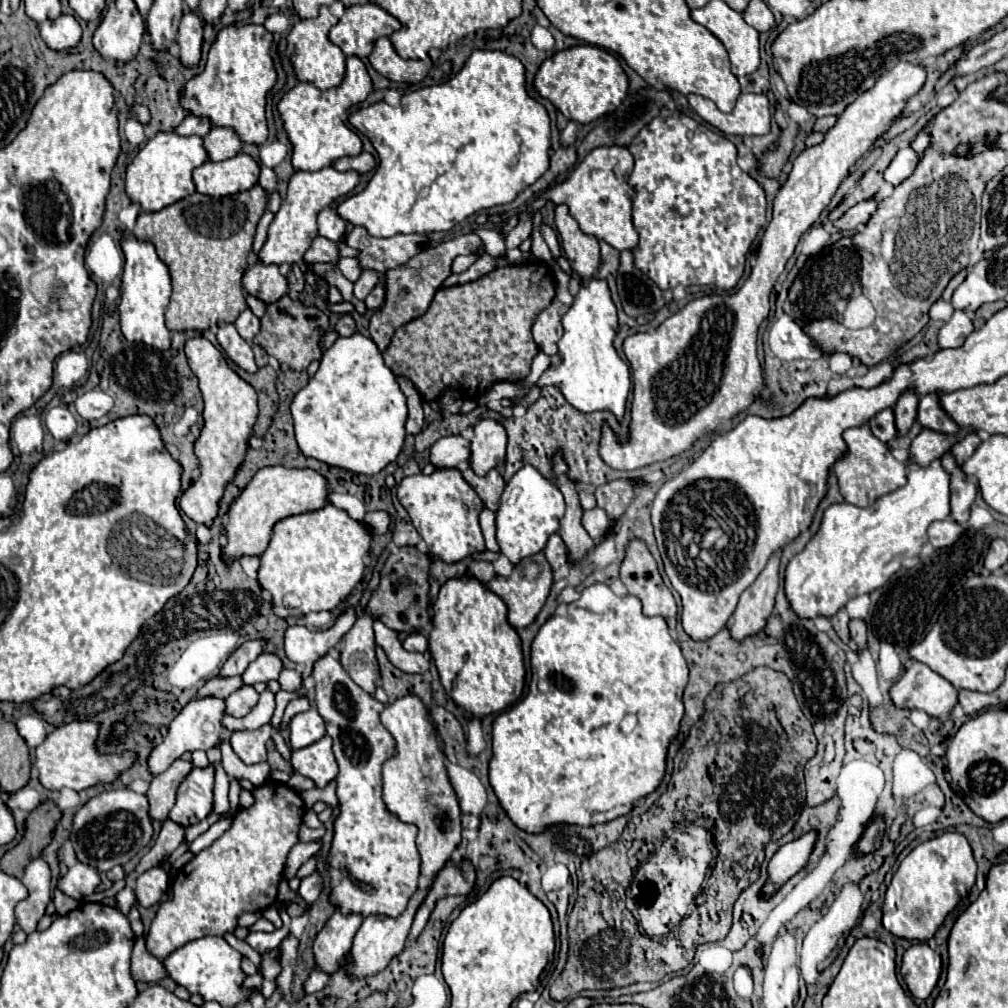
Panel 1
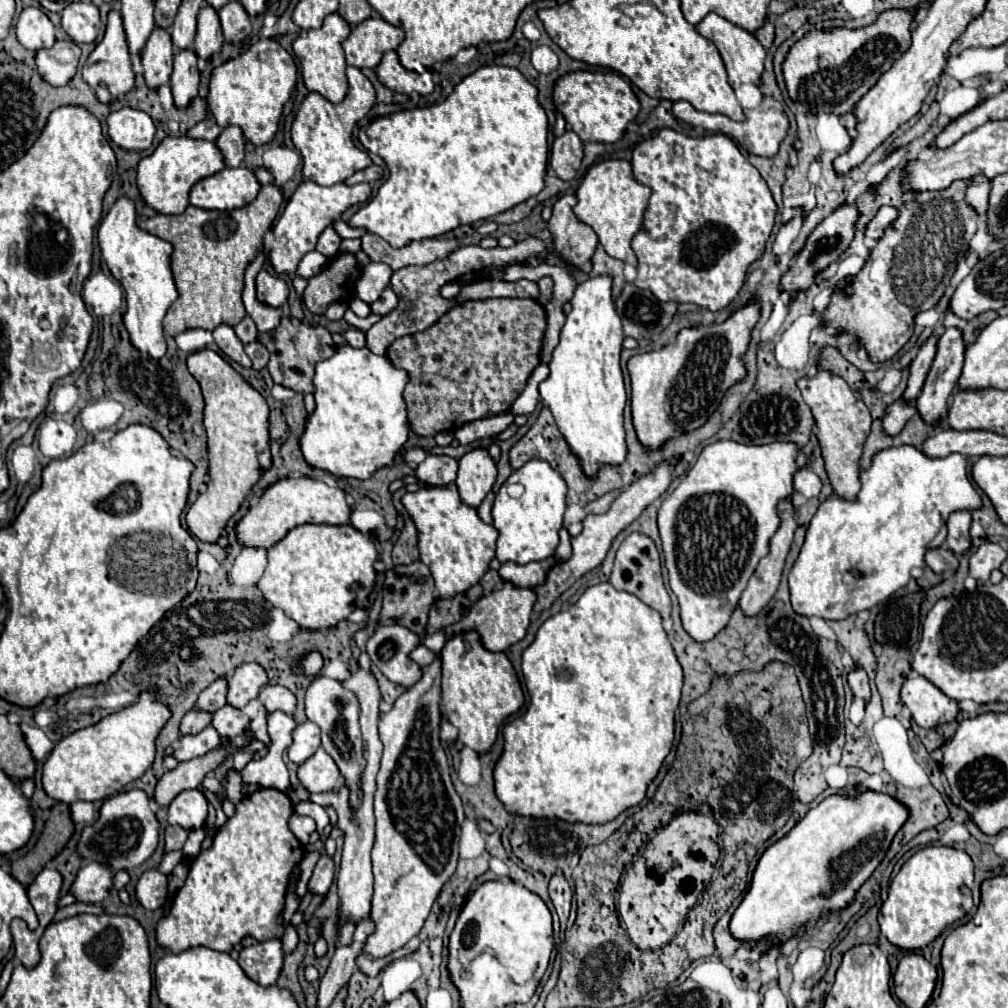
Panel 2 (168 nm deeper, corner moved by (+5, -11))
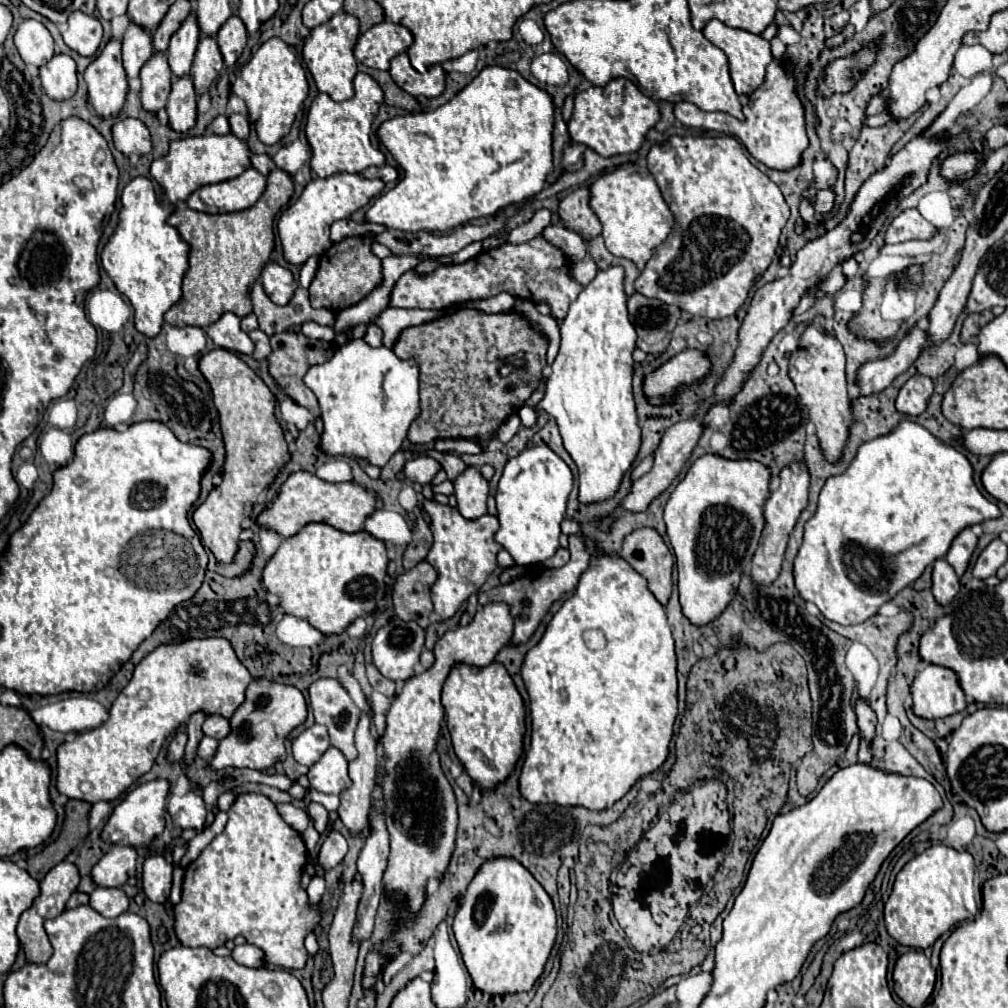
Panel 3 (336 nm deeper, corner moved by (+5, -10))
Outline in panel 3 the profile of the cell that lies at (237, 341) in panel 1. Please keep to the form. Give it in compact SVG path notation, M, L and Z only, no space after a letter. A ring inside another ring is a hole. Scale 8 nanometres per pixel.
M231 312L223 314L215 324L211 324L207 328L207 334L219 348L247 354L247 356L253 354L253 344L249 340L249 336L239 328L239 318Z

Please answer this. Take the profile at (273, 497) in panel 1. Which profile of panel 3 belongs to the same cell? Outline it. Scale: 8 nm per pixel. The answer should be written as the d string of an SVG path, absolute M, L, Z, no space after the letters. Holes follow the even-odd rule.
M295 472L283 482L271 506L257 516L257 524L281 534L283 538L297 534L305 524L311 522L325 522L341 532L359 532L363 530L365 518L375 508L377 508L377 498L355 482L331 484L317 478L311 472Z

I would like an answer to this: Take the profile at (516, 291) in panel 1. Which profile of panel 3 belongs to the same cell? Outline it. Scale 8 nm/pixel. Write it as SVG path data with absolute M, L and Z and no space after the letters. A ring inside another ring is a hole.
M459 308L451 314L441 316L439 320L405 328L397 338L393 352L403 360L415 360L415 364L419 366L421 412L411 424L407 438L413 444L431 444L439 438L477 438L479 444L487 448L487 442L493 436L493 432L511 414L515 414L531 396L531 392L543 382L541 370L545 366L547 336L533 328L533 324L527 318L523 318L523 314L513 310L487 314L475 308ZM517 352L521 352L523 356L513 360L513 372L509 376L501 376L499 370L503 362L509 362L509 358Z

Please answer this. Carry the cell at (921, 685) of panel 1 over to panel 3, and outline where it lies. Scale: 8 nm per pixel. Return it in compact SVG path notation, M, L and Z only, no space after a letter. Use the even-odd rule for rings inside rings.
M935 664L925 666L911 684L913 712L919 718L935 720L965 710L965 694L955 680L955 672Z

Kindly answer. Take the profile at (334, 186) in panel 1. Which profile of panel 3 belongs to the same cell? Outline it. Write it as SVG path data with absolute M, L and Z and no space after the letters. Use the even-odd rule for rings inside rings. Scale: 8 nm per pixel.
M335 174L327 180L321 178L311 180L305 186L303 194L297 198L297 202L293 202L277 222L277 232L283 246L283 258L289 264L299 266L309 256L321 256L323 252L327 252L327 248L331 248L329 226L335 220L347 218L355 210L367 206L371 198L375 198L383 190L383 186L385 184L381 180L365 180L359 178L357 174Z

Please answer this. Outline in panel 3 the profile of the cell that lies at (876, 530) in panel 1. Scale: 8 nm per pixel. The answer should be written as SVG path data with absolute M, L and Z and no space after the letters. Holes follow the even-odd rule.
M903 420L891 434L859 446L845 474L827 478L819 494L817 512L805 524L803 544L793 564L795 586L801 598L813 602L827 620L861 624L875 616L881 604L913 584L931 562L943 558L951 540L963 528L997 516L997 504L989 502L975 486L969 460L955 446L937 440L917 422Z

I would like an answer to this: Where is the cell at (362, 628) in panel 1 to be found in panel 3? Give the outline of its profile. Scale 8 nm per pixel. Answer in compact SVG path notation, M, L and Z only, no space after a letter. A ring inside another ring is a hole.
M367 710L361 712L361 720L357 724L357 732L355 732L355 746L357 746L357 752L359 756L349 762L349 778L351 778L351 788L343 790L339 794L339 800L341 800L341 806L339 806L339 818L341 822L349 828L349 830L355 830L355 832L361 832L369 826L369 812L371 812L371 794L373 794L373 788L375 788L375 780L377 780L377 766L379 766L379 756L377 756L377 738L373 736L371 732L371 714Z

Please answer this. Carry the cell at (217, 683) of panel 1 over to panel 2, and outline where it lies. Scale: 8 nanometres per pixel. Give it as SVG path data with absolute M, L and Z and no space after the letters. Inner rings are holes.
M193 709L183 717L179 731L181 731L181 735L195 735L195 733L203 731L205 725L209 725L209 721L211 721L211 713L203 713L203 711Z

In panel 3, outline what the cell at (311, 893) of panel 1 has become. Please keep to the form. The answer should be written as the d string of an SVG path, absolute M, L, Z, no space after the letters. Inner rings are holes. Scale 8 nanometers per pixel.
M333 830L325 836L319 856L317 856L317 862L323 870L331 870L343 860L345 854L347 854L347 840L339 832Z

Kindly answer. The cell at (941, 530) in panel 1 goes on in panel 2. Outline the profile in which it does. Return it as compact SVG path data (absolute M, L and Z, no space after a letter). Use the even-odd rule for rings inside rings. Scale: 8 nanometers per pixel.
M939 547L939 549L929 551L929 553L925 555L925 563L927 563L927 565L929 565L937 575L947 573L947 571L955 573L957 567L959 567L957 557L955 557L949 549L945 549L945 547Z

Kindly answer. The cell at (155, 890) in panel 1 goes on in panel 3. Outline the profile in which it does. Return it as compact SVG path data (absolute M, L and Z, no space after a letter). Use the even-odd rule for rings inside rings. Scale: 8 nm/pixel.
M149 856L143 862L143 892L151 902L163 904L169 898L171 872L173 864L163 856Z

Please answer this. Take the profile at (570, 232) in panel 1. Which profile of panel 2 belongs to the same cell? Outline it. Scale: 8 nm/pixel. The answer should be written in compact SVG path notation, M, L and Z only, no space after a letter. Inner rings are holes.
M573 193L559 197L559 201L553 205L549 231L553 233L555 251L571 265L581 267L591 261L595 247L599 243L599 237L589 225L581 223L575 217L573 213L575 205L577 205L577 197Z

